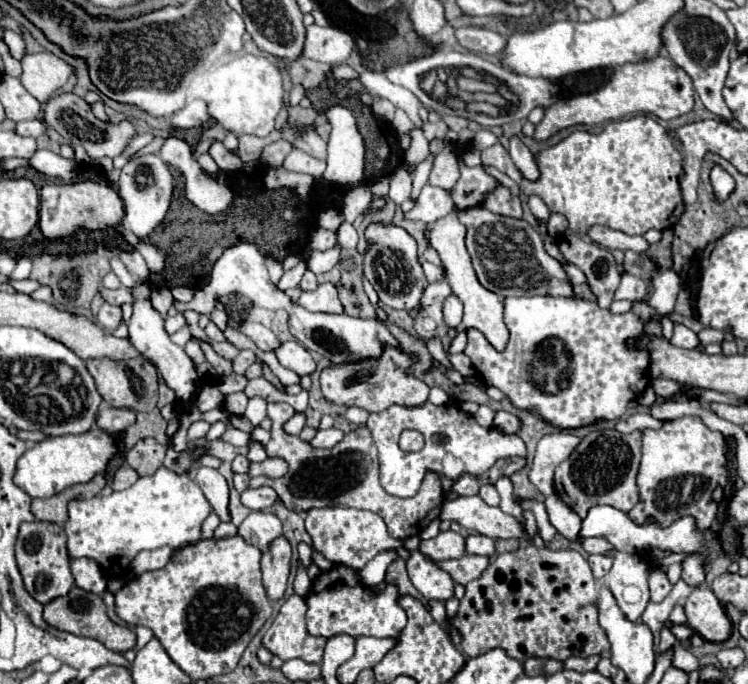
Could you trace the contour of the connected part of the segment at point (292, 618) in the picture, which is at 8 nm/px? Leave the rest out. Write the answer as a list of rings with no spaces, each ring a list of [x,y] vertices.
[[[292,594],[264,634],[262,644],[282,660],[302,658],[304,662],[320,664],[326,638],[308,634],[304,610],[308,610],[308,606],[304,606],[304,598]]]

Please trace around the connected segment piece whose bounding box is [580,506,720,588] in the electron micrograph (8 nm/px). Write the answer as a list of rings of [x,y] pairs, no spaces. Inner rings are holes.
[[[594,506],[590,508],[588,516],[582,520],[582,532],[580,536],[604,536],[616,550],[624,550],[624,552],[632,552],[632,554],[642,554],[646,548],[662,548],[662,550],[670,550],[670,552],[700,552],[698,556],[688,556],[684,562],[682,562],[682,580],[688,582],[688,586],[696,588],[704,584],[706,575],[702,570],[702,562],[704,560],[710,560],[710,554],[712,552],[720,552],[720,540],[710,536],[706,538],[696,526],[694,526],[694,518],[686,516],[686,518],[680,518],[676,520],[672,526],[668,528],[660,528],[654,520],[646,520],[644,526],[638,526],[634,524],[626,512],[620,512],[612,506]]]

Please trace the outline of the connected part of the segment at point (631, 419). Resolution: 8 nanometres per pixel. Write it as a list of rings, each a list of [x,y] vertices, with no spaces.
[[[632,414],[632,416],[628,416],[628,418],[622,418],[618,424],[616,424],[616,430],[618,432],[624,432],[624,434],[628,434],[628,432],[634,432],[634,430],[646,430],[646,428],[654,428],[654,430],[658,430],[660,426],[664,426],[664,422],[660,422],[658,418],[652,418],[652,414]]]

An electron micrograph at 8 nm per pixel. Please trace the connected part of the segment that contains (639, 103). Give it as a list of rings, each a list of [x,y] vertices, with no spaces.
[[[662,54],[654,60],[618,66],[614,70],[610,82],[604,88],[600,88],[598,92],[574,96],[568,100],[558,100],[544,112],[544,118],[536,126],[536,132],[532,138],[536,142],[540,142],[540,140],[554,136],[558,130],[570,128],[574,124],[592,126],[592,124],[600,124],[606,120],[624,118],[628,114],[636,114],[636,112],[654,114],[660,120],[670,120],[670,118],[690,112],[692,104],[694,104],[694,88],[692,88],[688,74],[682,68],[678,68],[668,56]]]

